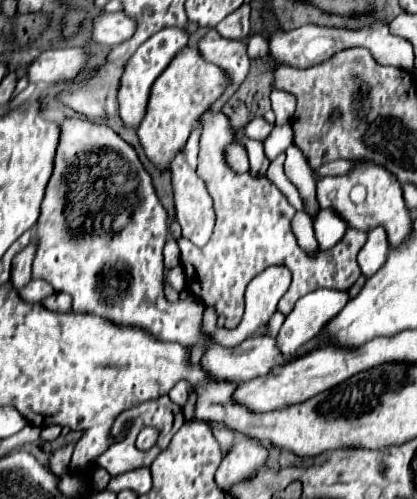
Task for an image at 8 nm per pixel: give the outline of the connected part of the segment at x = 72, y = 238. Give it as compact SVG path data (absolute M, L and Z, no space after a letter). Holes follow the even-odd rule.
M64 119L60 125L60 143L56 149L52 177L46 185L46 195L42 201L42 213L36 221L36 257L32 263L32 277L46 279L54 291L68 293L72 297L72 309L76 313L90 313L104 317L116 325L138 327L156 337L158 341L176 341L186 349L202 347L204 355L200 359L200 369L214 381L234 381L242 383L250 377L268 373L278 361L286 357L278 351L276 341L270 337L250 337L238 347L226 349L202 331L204 305L202 301L180 301L170 303L164 297L164 263L162 249L170 235L168 213L160 205L152 179L142 167L136 151L122 141L108 125L90 123L86 119ZM116 275L116 283L106 283L106 279Z

